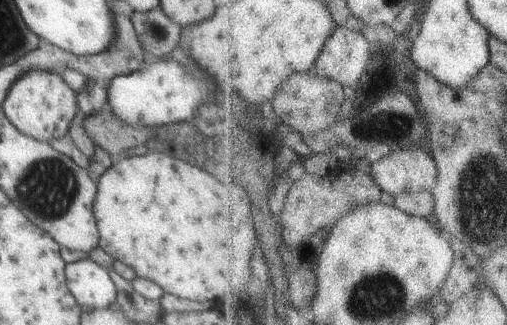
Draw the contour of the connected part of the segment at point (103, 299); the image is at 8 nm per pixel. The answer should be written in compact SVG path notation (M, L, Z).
M91 258L67 263L67 285L81 307L108 308L116 300L116 289L109 270Z

